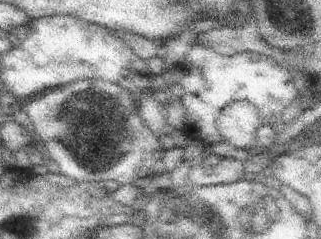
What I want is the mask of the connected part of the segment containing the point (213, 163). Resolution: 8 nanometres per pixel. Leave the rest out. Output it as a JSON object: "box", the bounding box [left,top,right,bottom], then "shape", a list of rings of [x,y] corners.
{"box":[188,153,248,186],"shape":[[[208,153],[201,165],[190,170],[188,182],[191,185],[211,186],[231,184],[244,177],[248,175],[242,161]]]}

